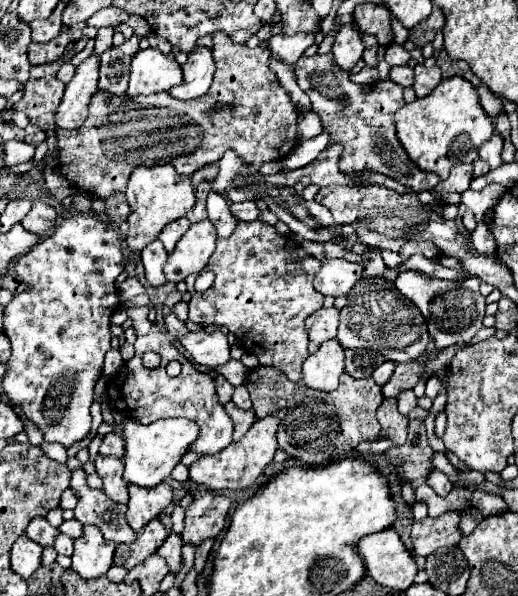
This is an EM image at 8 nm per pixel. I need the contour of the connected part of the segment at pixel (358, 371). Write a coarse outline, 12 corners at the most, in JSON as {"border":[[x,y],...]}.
{"border":[[344,350],[346,374],[368,378],[384,362],[376,350]]}

